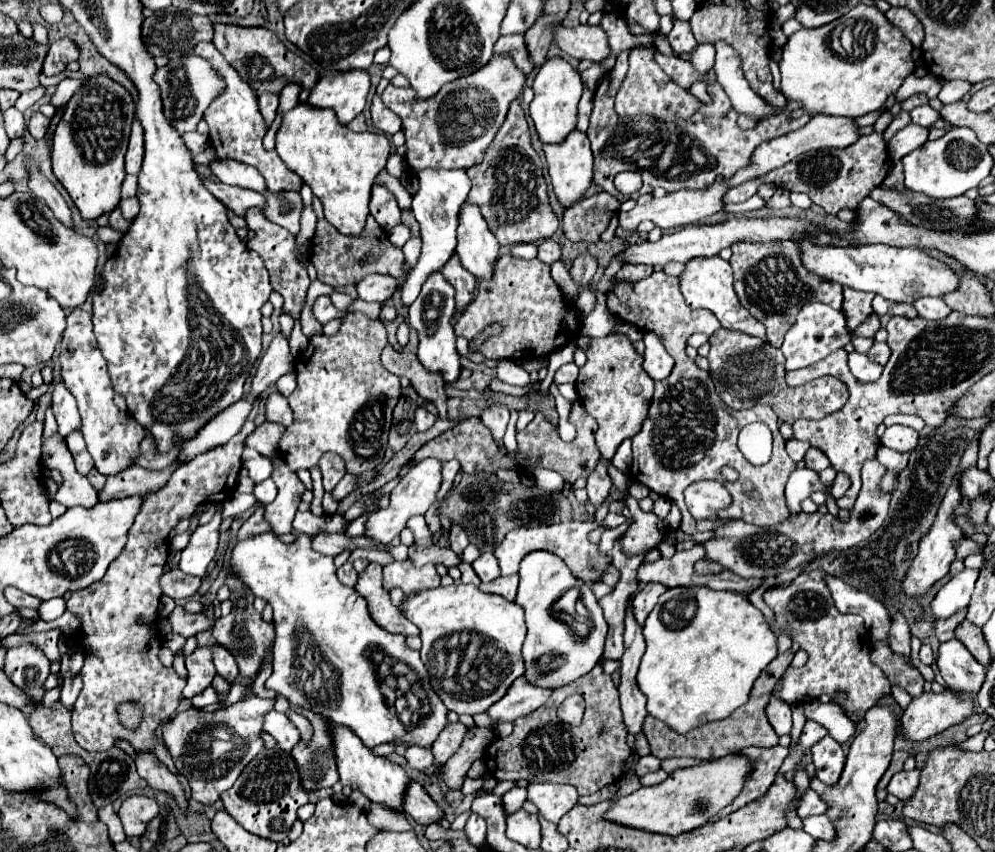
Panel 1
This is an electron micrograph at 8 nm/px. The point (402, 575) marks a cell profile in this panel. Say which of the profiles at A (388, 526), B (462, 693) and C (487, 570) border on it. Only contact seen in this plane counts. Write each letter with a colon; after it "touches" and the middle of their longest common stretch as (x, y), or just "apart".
A: apart
B: touches (422, 589)
C: apart

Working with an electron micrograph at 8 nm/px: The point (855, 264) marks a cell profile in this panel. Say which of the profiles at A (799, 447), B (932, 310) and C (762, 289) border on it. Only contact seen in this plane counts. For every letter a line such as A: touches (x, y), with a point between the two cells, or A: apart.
A: apart
B: touches (926, 296)
C: touches (814, 271)

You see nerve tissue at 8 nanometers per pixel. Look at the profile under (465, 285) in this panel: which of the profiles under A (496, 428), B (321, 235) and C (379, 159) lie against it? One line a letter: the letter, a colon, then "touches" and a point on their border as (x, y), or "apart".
A: apart
B: apart
C: apart

